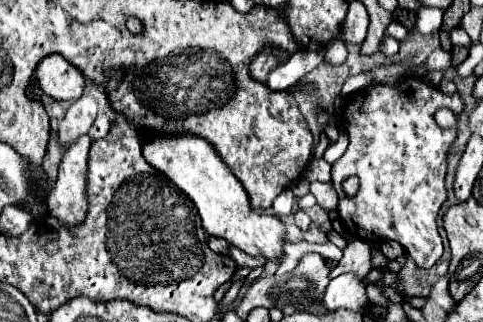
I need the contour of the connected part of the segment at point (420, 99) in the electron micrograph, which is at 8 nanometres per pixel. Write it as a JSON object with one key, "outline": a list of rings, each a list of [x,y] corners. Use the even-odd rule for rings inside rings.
{"outline":[[[405,77],[399,85],[373,85],[357,93],[343,97],[343,127],[349,137],[349,147],[341,159],[333,163],[333,187],[339,195],[337,213],[345,225],[345,231],[353,239],[363,239],[367,243],[397,241],[409,259],[421,269],[431,269],[443,255],[443,243],[437,231],[437,213],[447,199],[445,175],[447,175],[447,157],[449,149],[457,137],[457,127],[441,127],[435,121],[435,111],[447,107],[459,117],[465,109],[465,103],[459,93],[445,95],[435,85],[427,83],[425,77]],[[349,175],[359,177],[359,191],[353,199],[343,197],[341,183]]]}

